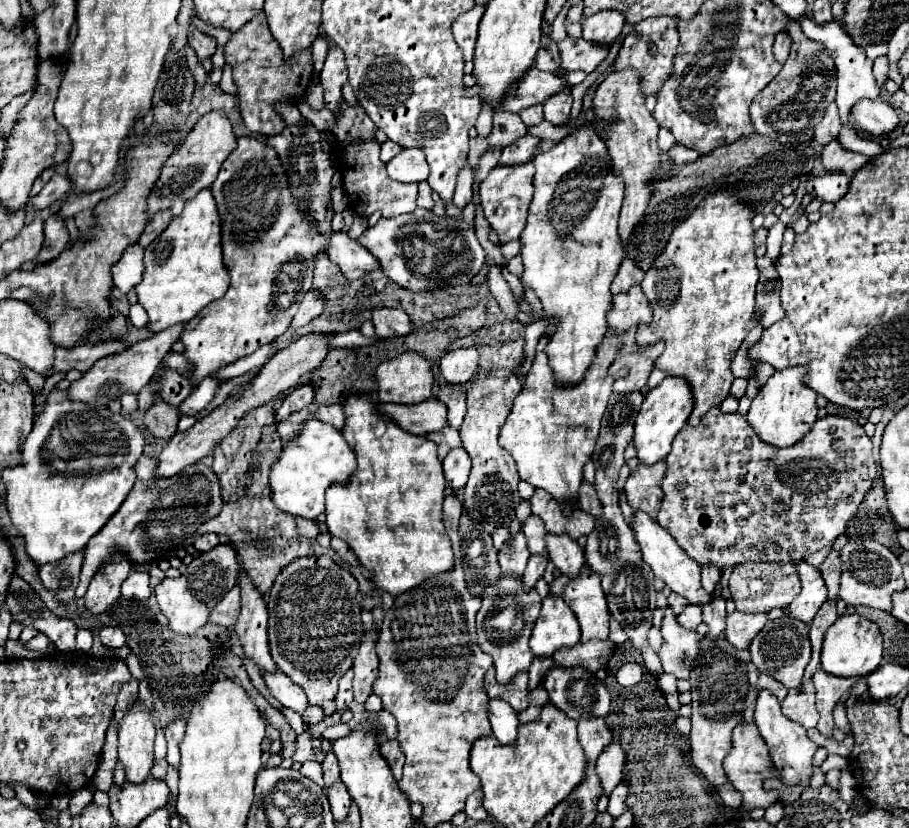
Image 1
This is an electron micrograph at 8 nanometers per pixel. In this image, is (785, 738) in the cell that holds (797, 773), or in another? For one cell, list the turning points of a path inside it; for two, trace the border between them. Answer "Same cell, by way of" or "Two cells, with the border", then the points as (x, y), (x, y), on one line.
Same cell, by way of (798, 772)

